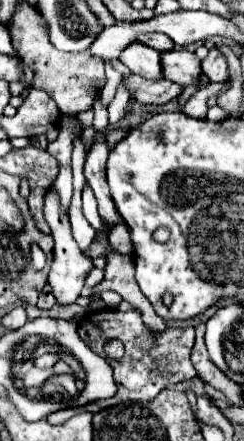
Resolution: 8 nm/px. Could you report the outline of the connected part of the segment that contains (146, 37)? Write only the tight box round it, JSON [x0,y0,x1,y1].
[135,33,175,51]

